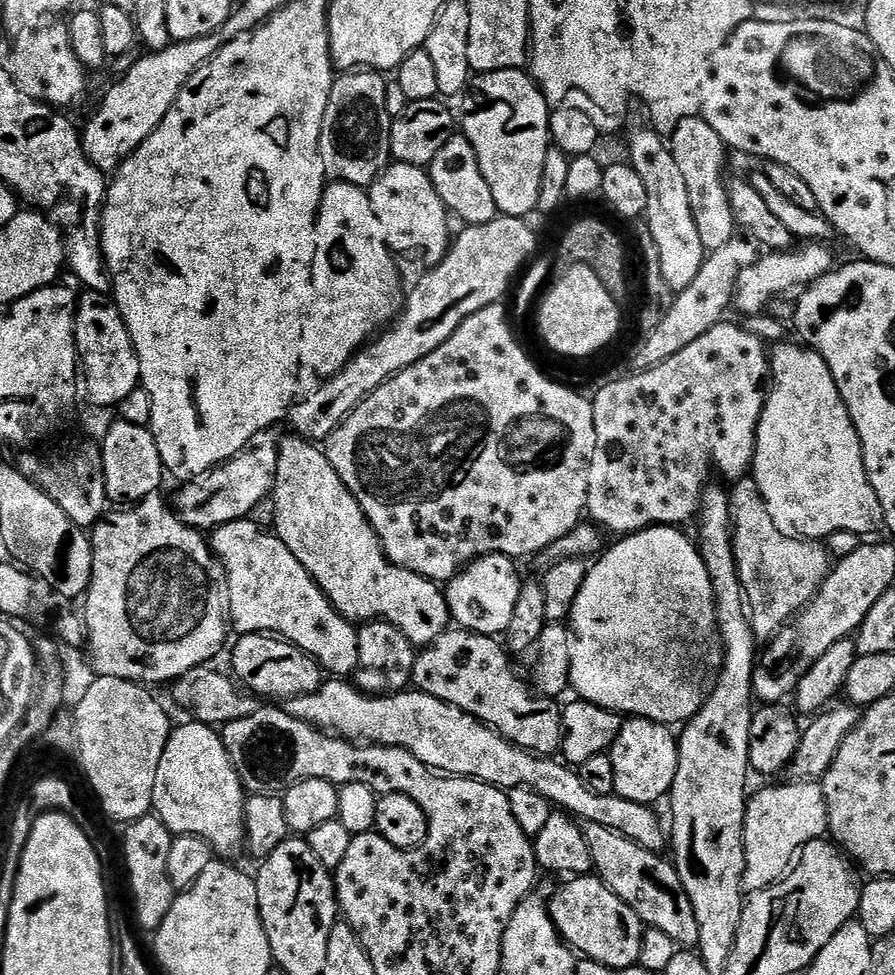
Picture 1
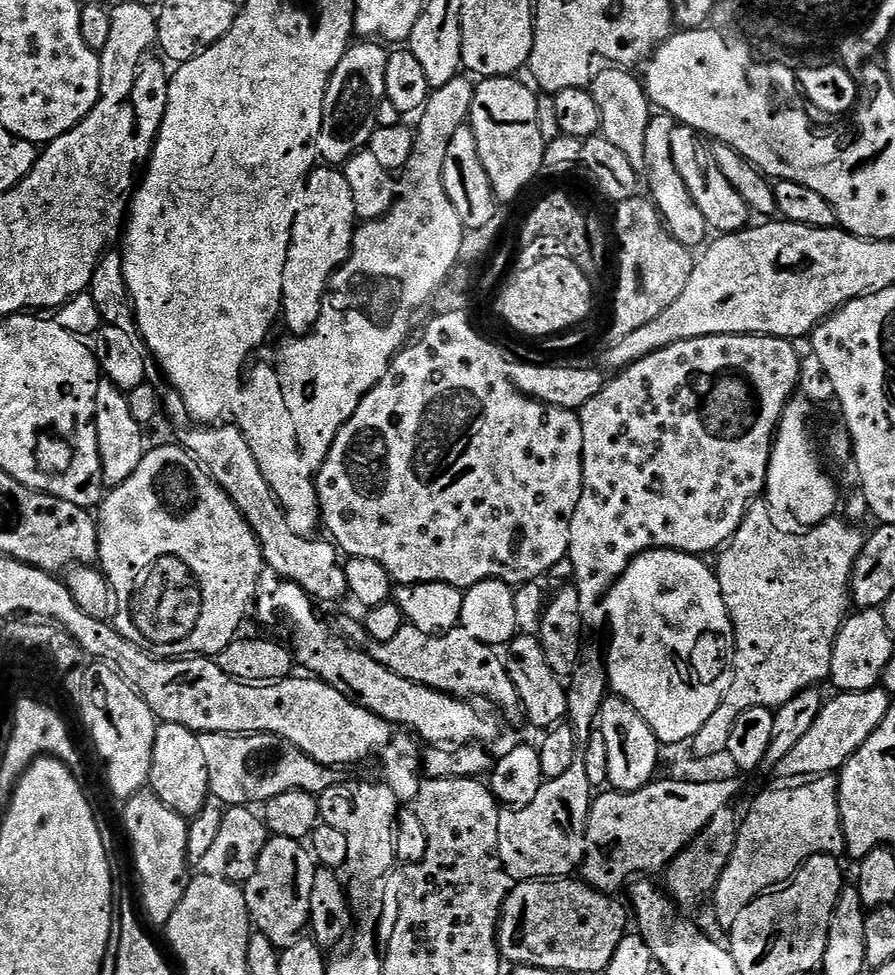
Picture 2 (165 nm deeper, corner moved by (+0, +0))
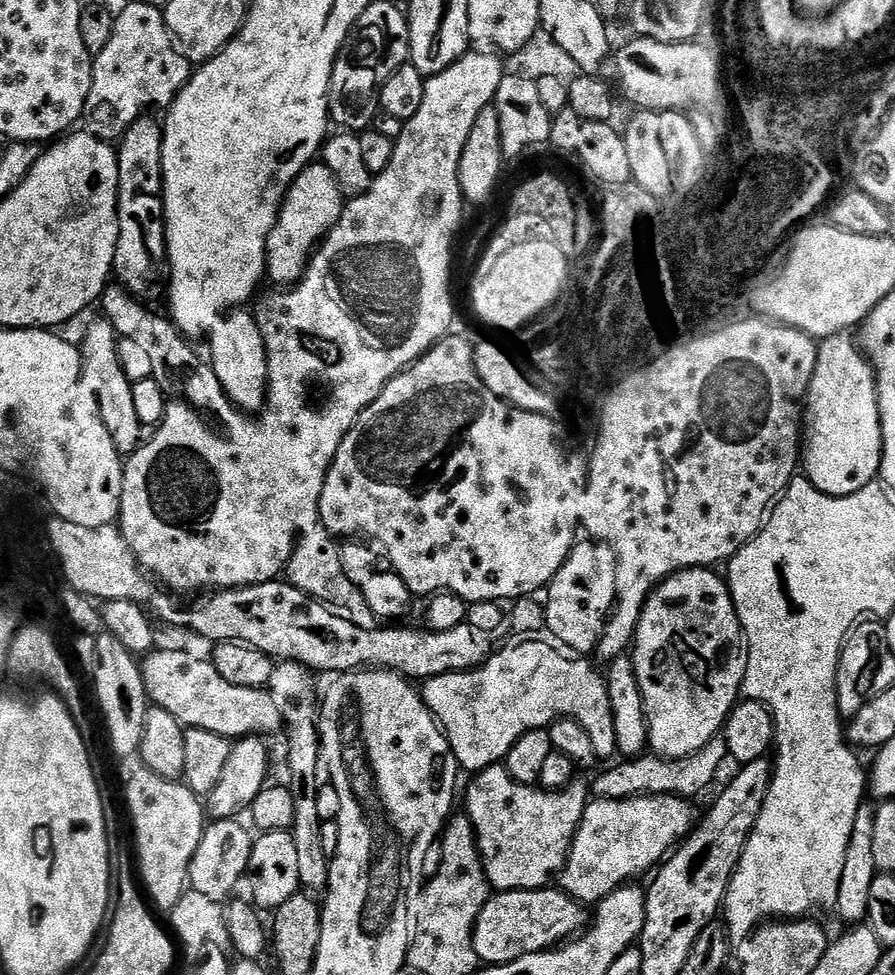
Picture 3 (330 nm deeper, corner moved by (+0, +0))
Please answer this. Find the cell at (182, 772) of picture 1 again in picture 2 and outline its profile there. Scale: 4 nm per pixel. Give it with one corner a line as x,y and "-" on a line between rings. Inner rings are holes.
161,723
156,729
154,738
154,754
152,769
148,775
148,784
170,810
182,817
197,816
210,799
208,775
206,774
206,758
202,754
202,746
198,746
197,733
186,726

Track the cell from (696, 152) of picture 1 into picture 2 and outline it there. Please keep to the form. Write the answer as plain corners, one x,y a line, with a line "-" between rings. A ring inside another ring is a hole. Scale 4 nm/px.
656,126
647,134
646,188
652,191
650,199
660,212
660,217
672,237
684,248
696,250
696,247
699,249
709,239
710,229
702,211
695,205
686,182
682,180
682,176
676,169
674,158
671,156
671,132
671,127

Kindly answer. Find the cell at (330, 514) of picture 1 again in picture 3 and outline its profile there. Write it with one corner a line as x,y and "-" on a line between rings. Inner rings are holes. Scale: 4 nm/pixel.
232,310
212,328
212,361
210,367
224,388
224,395
237,404
244,414
256,414
268,399
268,351
256,325
256,317
248,310

